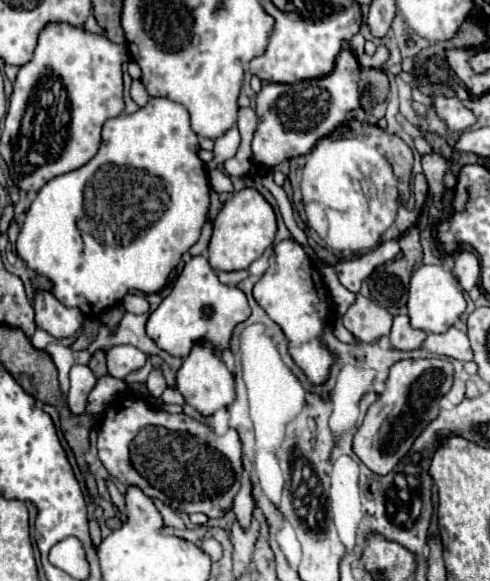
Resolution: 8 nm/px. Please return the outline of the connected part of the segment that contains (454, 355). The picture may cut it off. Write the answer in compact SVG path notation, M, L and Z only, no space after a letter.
M451 327L447 333L437 335L437 343L435 343L435 335L429 335L425 341L425 347L433 347L431 351L435 351L437 355L443 357L451 357L451 359L459 359L459 361L471 361L473 359L473 351L467 339L467 333Z

